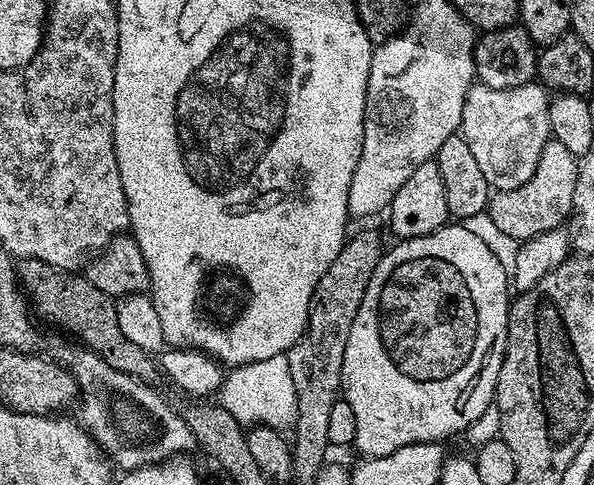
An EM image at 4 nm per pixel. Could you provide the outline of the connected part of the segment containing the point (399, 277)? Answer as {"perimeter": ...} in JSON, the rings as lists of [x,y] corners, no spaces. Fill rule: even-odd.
{"perimeter":[[[450,222],[432,234],[424,234],[411,240],[398,240],[395,245],[395,248],[387,247],[383,251],[372,274],[372,282],[368,282],[368,290],[364,290],[364,302],[360,302],[360,310],[356,310],[356,322],[352,322],[348,346],[344,350],[341,395],[356,413],[356,438],[353,447],[359,448],[363,457],[392,454],[392,450],[400,450],[409,444],[446,442],[449,436],[454,436],[457,432],[458,435],[465,433],[466,428],[472,426],[486,408],[494,403],[496,382],[506,353],[512,288],[508,283],[508,271],[479,237],[463,228],[461,223]]]}

